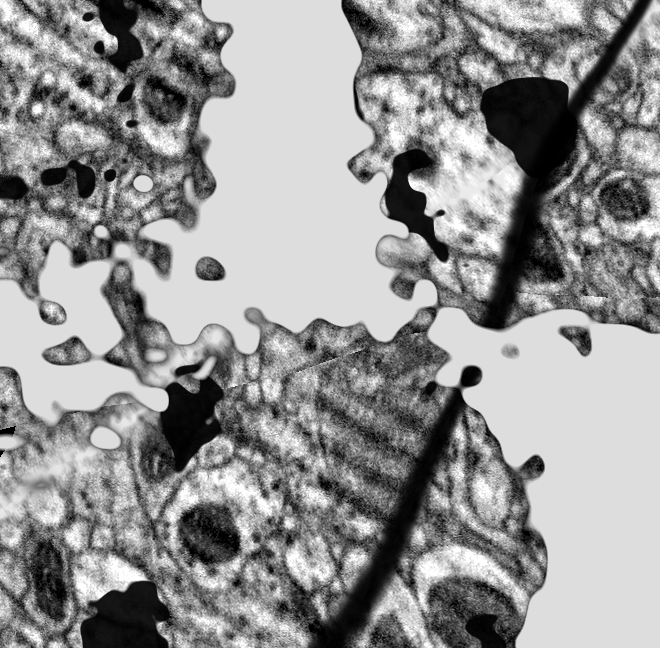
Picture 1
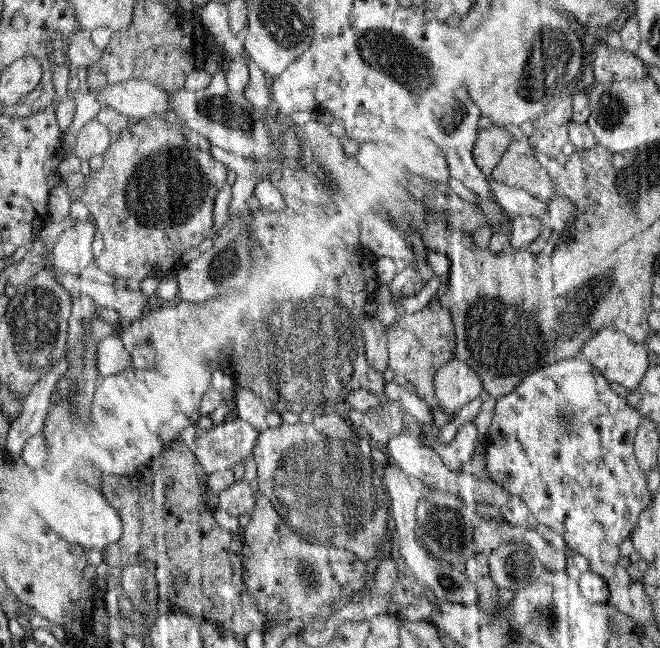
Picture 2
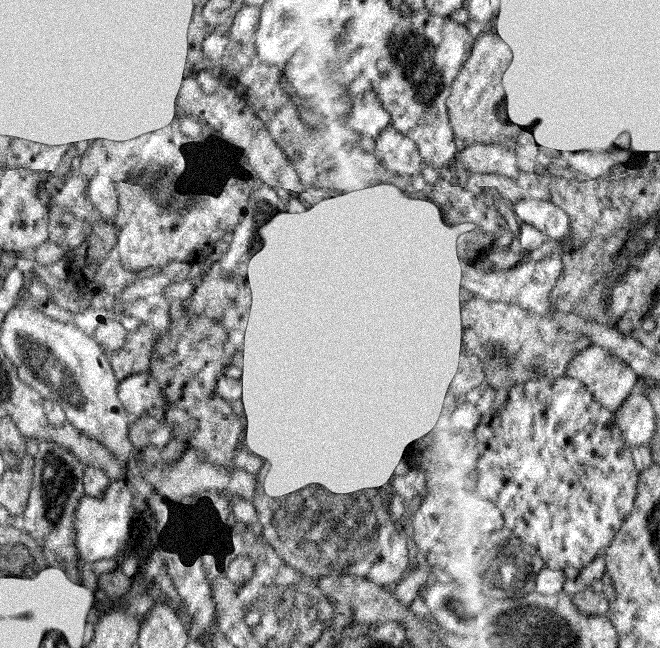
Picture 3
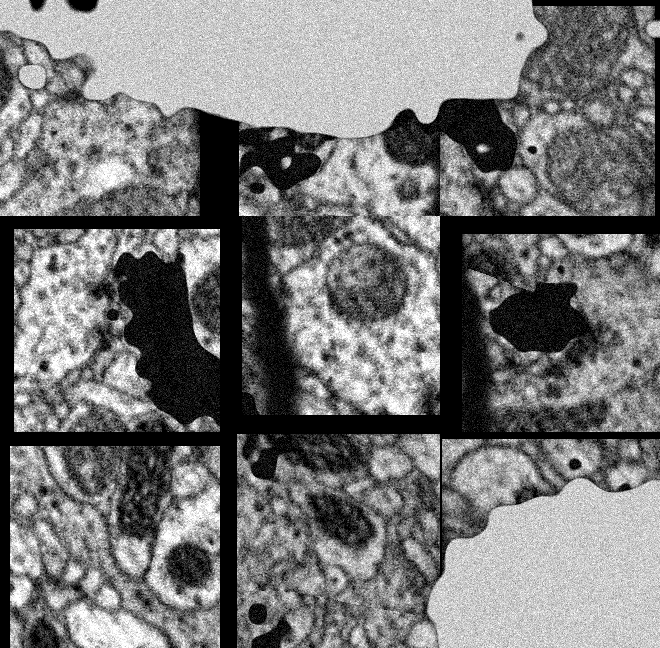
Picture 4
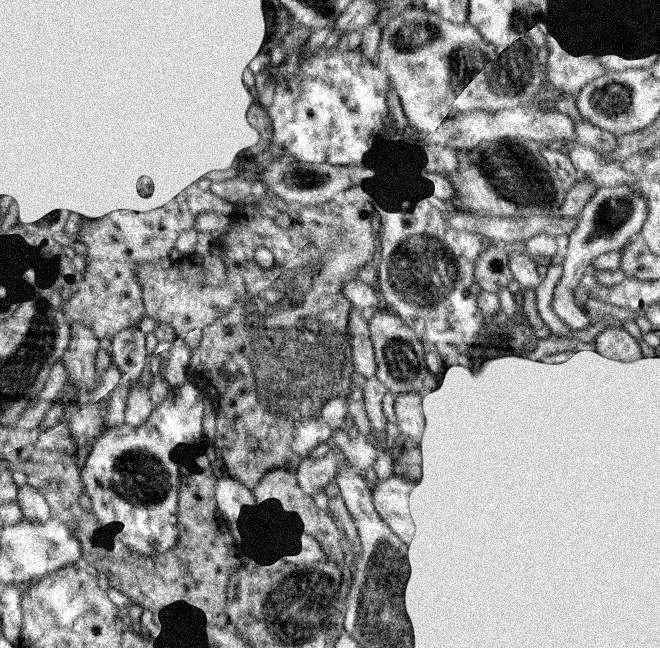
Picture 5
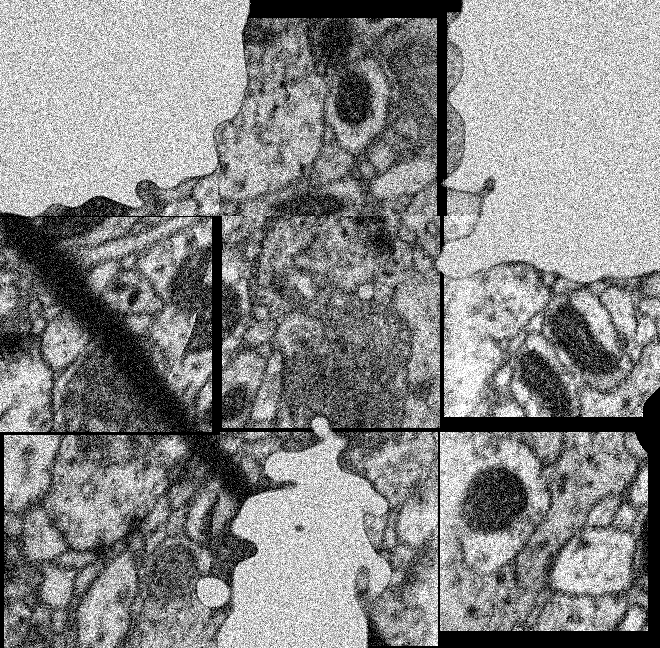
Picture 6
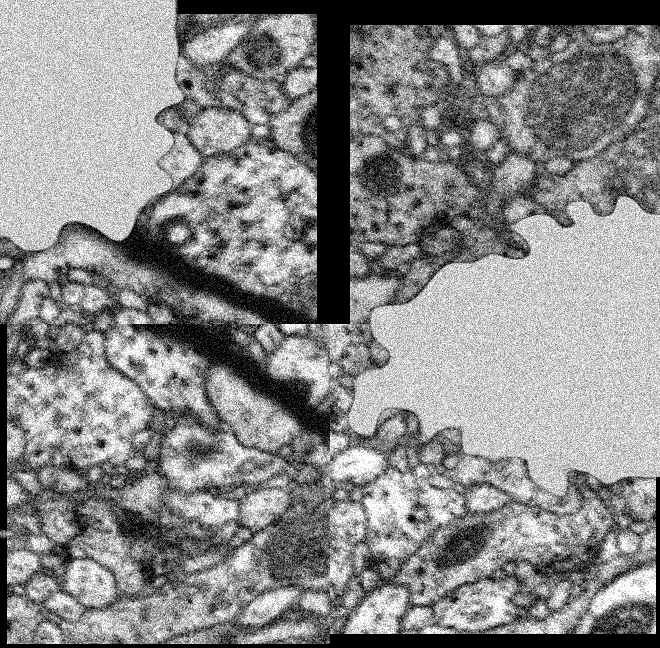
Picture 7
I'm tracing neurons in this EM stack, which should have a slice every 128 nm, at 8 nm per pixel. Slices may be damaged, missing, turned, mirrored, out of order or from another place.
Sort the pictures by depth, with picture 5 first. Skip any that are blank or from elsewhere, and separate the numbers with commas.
5, 6, 1, 4, 2, 3, 7

